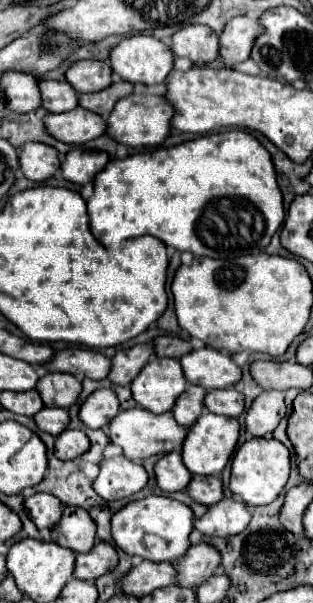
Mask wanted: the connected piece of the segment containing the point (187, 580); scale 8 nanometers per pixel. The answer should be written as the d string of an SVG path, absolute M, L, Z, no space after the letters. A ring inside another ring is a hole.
M198 543L192 545L184 557L178 559L176 565L176 585L178 587L198 587L208 579L214 569L220 565L220 553L206 545Z

